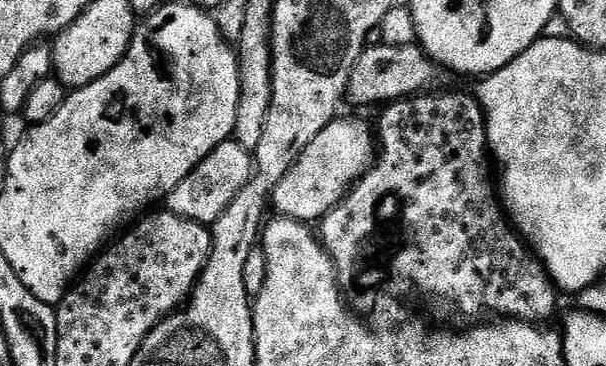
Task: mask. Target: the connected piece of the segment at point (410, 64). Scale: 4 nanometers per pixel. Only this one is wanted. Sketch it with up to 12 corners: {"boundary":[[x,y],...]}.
{"boundary":[[370,44],[345,88],[353,105],[420,94],[435,63],[420,44]]}

